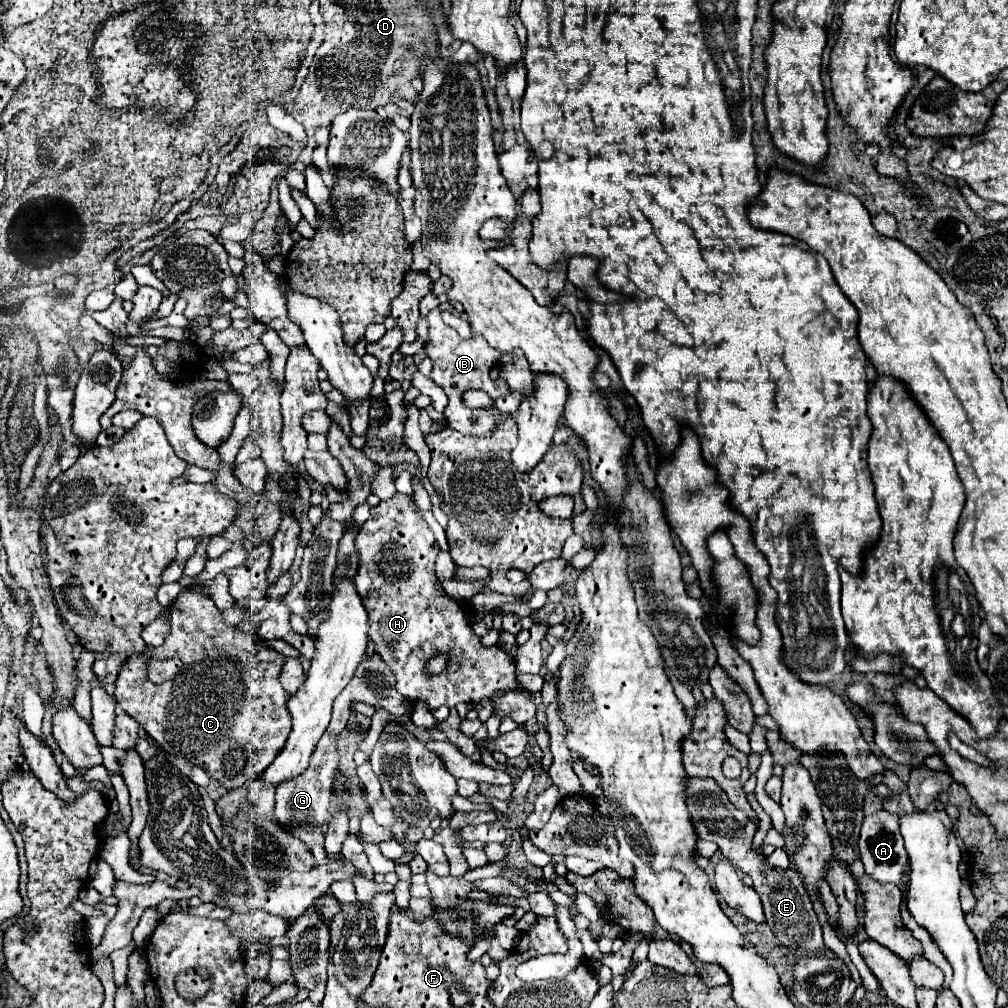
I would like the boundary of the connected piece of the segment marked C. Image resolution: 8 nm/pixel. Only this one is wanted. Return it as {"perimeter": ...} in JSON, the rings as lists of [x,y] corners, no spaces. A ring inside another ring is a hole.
{"perimeter":[[[184,588],[170,604],[166,618],[170,632],[166,634],[164,644],[148,646],[146,652],[134,654],[124,662],[116,680],[114,698],[118,706],[160,744],[162,750],[184,756],[188,762],[208,770],[208,774],[222,786],[234,790],[240,784],[258,778],[278,756],[280,748],[284,748],[284,740],[288,740],[288,734],[292,732],[292,716],[286,706],[290,696],[280,686],[284,656],[263,645],[259,650],[246,650],[246,634],[228,626],[212,598],[198,588]],[[168,658],[178,658],[182,662],[180,674],[162,684],[150,682],[146,662]]]}

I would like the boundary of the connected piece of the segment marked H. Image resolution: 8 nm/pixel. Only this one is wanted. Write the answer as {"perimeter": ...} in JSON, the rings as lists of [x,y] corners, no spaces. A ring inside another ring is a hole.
{"perimeter":[[[396,492],[390,500],[384,500],[376,508],[372,508],[370,518],[362,524],[356,536],[356,546],[360,550],[360,566],[358,566],[354,584],[362,598],[364,608],[368,610],[370,640],[376,644],[376,654],[396,676],[396,690],[404,698],[412,702],[424,702],[428,710],[434,712],[440,706],[454,708],[460,702],[472,704],[482,698],[490,698],[494,690],[522,690],[522,688],[514,688],[516,678],[514,678],[512,656],[498,644],[484,646],[480,642],[480,636],[472,628],[474,612],[464,608],[462,602],[436,592],[434,586],[438,584],[438,578],[436,578],[434,562],[440,548],[424,516],[420,514],[420,508],[416,506],[414,496]],[[436,652],[448,652],[448,656],[452,656],[452,672],[448,672],[448,676],[432,676],[432,680],[428,680],[428,676],[424,676],[424,664]]]}

